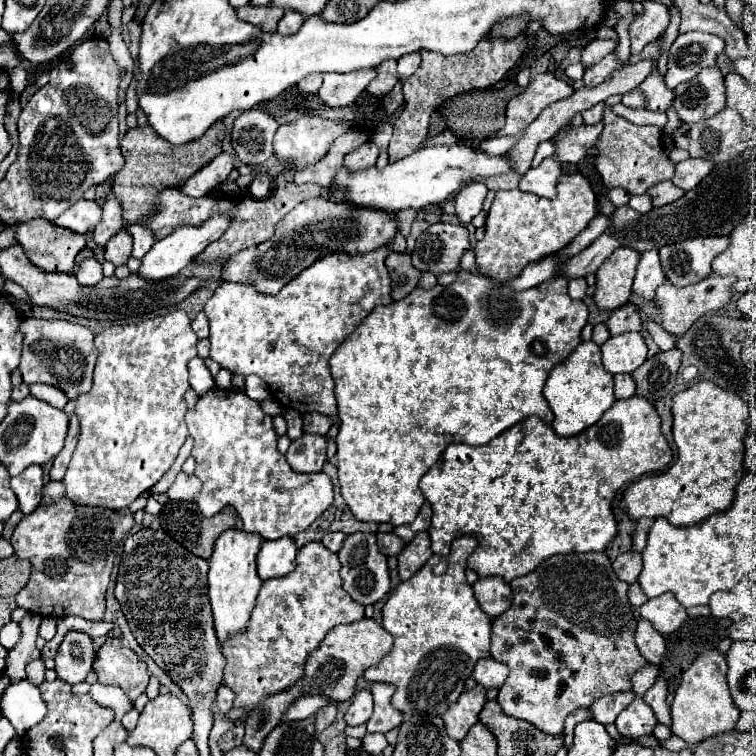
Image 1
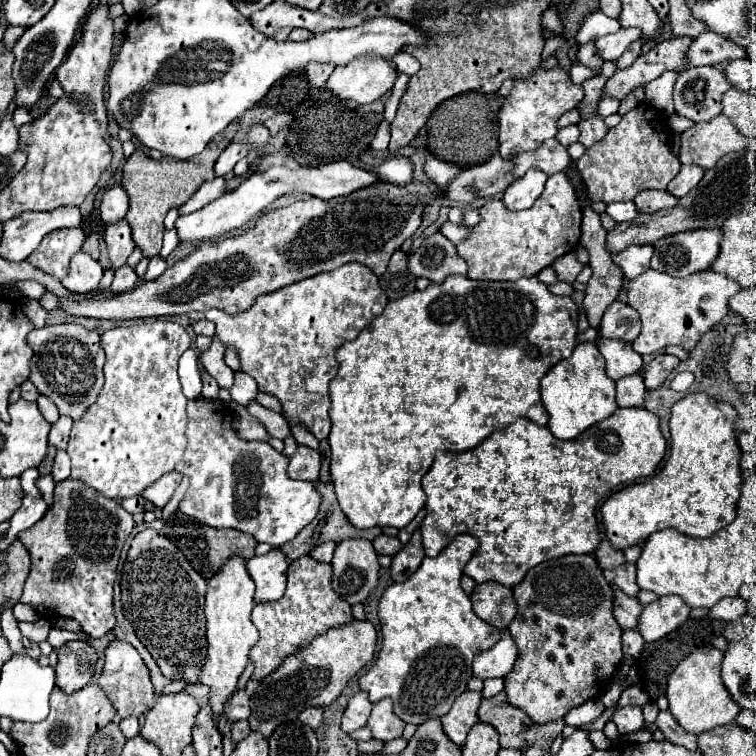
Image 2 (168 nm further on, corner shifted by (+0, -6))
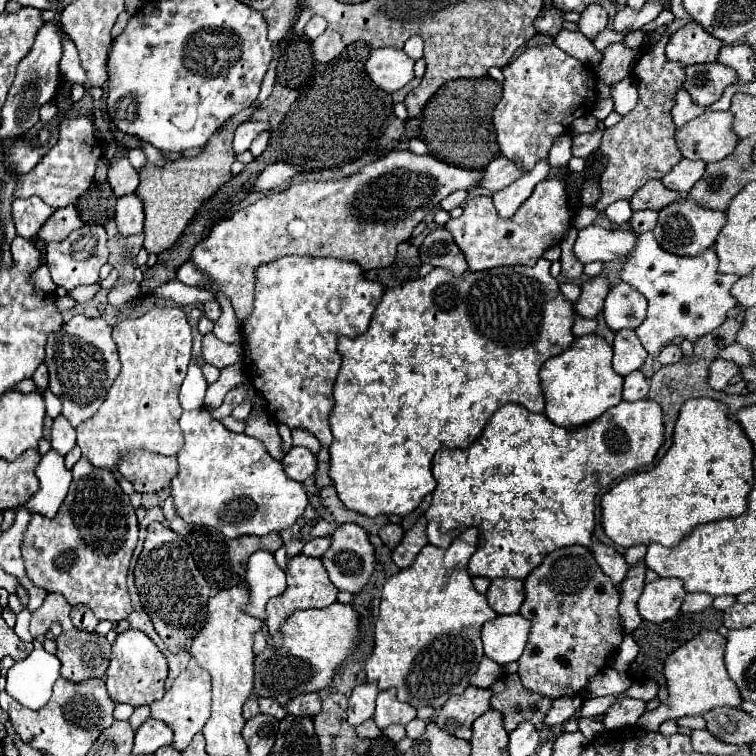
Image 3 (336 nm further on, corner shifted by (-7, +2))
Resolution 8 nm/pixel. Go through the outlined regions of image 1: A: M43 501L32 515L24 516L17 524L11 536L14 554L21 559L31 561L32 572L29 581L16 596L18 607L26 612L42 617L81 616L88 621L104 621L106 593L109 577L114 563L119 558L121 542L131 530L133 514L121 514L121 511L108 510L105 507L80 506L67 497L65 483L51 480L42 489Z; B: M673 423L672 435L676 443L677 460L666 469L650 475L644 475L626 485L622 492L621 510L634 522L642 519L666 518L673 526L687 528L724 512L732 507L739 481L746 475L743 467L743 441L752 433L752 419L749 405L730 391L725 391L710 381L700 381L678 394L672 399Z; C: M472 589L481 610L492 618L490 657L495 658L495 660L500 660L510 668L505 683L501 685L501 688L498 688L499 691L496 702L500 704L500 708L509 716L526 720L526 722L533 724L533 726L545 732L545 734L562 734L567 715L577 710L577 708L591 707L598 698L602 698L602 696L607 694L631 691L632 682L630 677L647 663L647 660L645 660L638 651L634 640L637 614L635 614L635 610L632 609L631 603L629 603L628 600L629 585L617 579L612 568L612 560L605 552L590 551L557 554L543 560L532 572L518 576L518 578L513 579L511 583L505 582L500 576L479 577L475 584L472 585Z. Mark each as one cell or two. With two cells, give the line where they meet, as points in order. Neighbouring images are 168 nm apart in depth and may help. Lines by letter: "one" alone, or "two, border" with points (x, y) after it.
A: one
B: one
C: two, border (510, 583), (510, 590), (512, 592), (510, 606), (500, 616), (492, 619)

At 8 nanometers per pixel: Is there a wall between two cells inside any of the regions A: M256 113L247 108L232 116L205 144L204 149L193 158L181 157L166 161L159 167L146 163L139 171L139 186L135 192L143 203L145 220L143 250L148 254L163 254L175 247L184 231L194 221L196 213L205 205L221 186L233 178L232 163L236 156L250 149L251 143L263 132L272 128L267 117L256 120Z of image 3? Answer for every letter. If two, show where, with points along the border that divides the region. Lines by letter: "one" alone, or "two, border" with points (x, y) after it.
A: two, border (253, 118), (247, 119), (235, 130), (232, 138), (232, 148), (236, 155)

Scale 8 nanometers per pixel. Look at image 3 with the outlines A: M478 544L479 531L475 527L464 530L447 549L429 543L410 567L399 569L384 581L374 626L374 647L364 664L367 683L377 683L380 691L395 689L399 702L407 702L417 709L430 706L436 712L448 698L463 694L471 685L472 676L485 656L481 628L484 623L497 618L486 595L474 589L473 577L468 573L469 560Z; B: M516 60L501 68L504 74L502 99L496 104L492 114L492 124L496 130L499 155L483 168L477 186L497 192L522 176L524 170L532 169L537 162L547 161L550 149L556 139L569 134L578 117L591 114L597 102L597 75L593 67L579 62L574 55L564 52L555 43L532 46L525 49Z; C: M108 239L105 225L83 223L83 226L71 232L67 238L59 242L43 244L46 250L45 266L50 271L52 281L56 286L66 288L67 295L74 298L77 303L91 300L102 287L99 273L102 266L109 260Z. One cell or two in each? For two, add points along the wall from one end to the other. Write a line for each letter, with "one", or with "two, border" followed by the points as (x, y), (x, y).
A: one
B: two, border (499, 155), (504, 155), (523, 170)
C: two, border (98, 281), (77, 285), (68, 292)

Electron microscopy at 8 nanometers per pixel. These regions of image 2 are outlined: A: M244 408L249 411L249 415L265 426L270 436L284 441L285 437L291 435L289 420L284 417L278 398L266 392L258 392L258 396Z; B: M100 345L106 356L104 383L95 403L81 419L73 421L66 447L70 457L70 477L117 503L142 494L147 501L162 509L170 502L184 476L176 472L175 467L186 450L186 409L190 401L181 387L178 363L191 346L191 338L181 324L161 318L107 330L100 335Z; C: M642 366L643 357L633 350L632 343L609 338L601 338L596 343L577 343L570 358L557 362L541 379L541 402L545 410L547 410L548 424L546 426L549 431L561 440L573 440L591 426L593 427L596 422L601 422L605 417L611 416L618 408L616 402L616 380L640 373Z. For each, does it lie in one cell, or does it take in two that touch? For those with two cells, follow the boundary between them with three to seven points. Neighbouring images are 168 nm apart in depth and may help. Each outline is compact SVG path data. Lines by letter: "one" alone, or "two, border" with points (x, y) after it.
A: two, border (254, 399), (257, 399), (269, 409), (283, 415)
B: two, border (174, 471), (169, 471), (159, 477), (142, 493)
C: two, border (596, 343), (595, 345), (605, 362), (605, 372), (615, 381)

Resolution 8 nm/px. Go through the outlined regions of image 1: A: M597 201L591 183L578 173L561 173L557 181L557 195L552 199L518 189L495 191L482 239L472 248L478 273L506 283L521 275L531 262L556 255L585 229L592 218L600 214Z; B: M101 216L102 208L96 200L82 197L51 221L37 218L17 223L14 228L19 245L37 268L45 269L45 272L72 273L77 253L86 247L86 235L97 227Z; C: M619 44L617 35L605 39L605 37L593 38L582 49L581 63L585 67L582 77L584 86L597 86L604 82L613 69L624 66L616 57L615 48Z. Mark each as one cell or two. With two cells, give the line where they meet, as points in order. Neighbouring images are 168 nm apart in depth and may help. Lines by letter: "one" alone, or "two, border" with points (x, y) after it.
A: one
B: two, border (49, 222), (67, 228), (85, 235)
C: two, border (613, 53), (611, 52), (595, 63), (585, 67)

